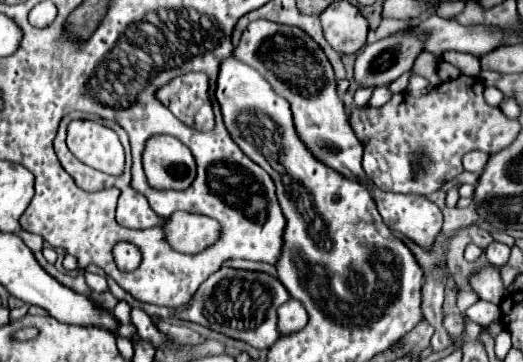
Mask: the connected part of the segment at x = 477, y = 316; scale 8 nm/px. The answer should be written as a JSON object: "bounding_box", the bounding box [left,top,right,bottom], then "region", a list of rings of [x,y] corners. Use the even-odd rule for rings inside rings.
{"bounding_box":[466,300,501,329],"region":[[[479,300],[466,310],[466,315],[486,329],[490,323],[501,318],[501,310],[499,306],[493,303]]]}

